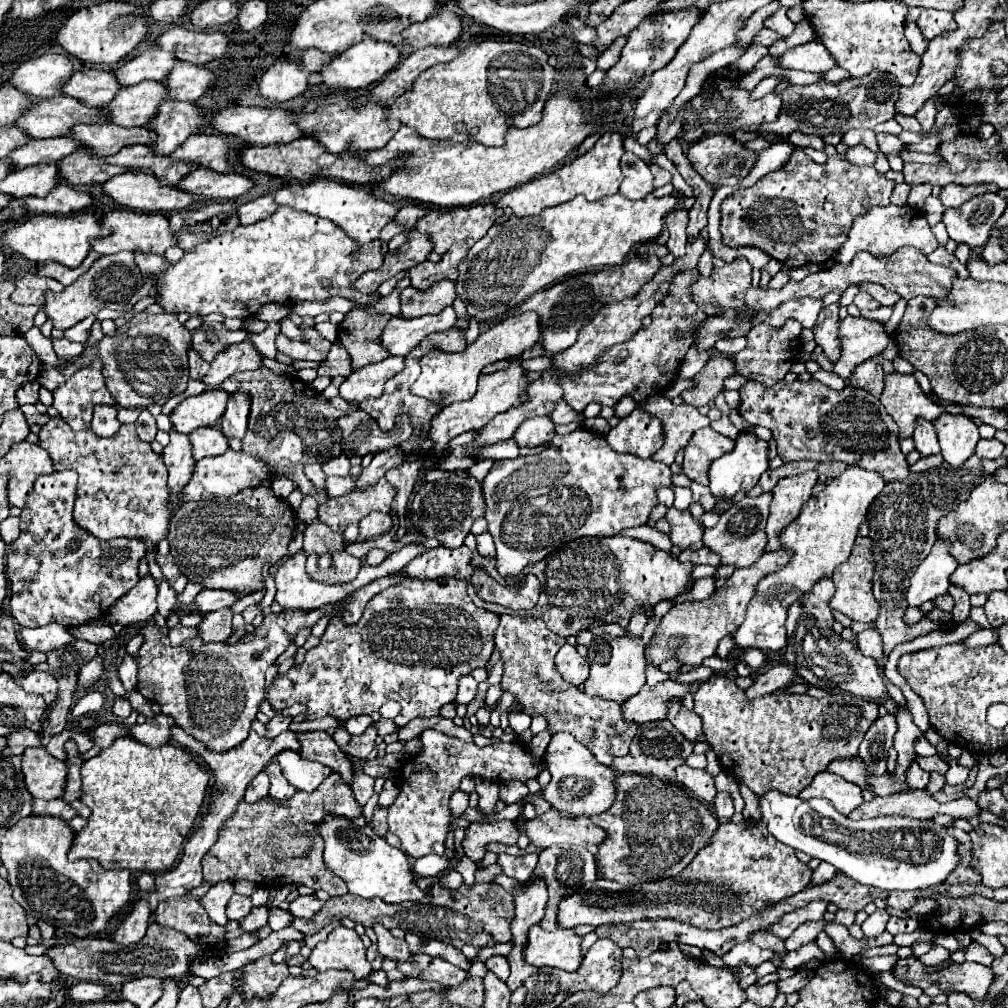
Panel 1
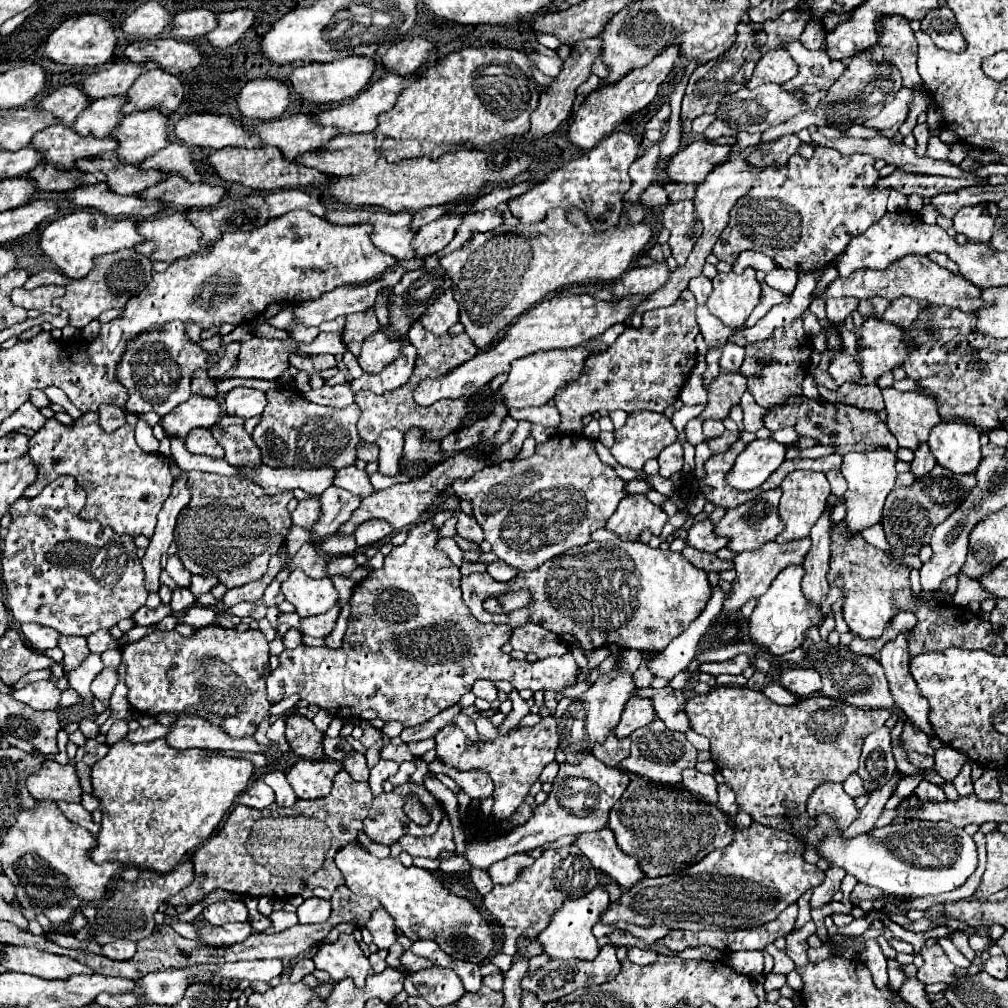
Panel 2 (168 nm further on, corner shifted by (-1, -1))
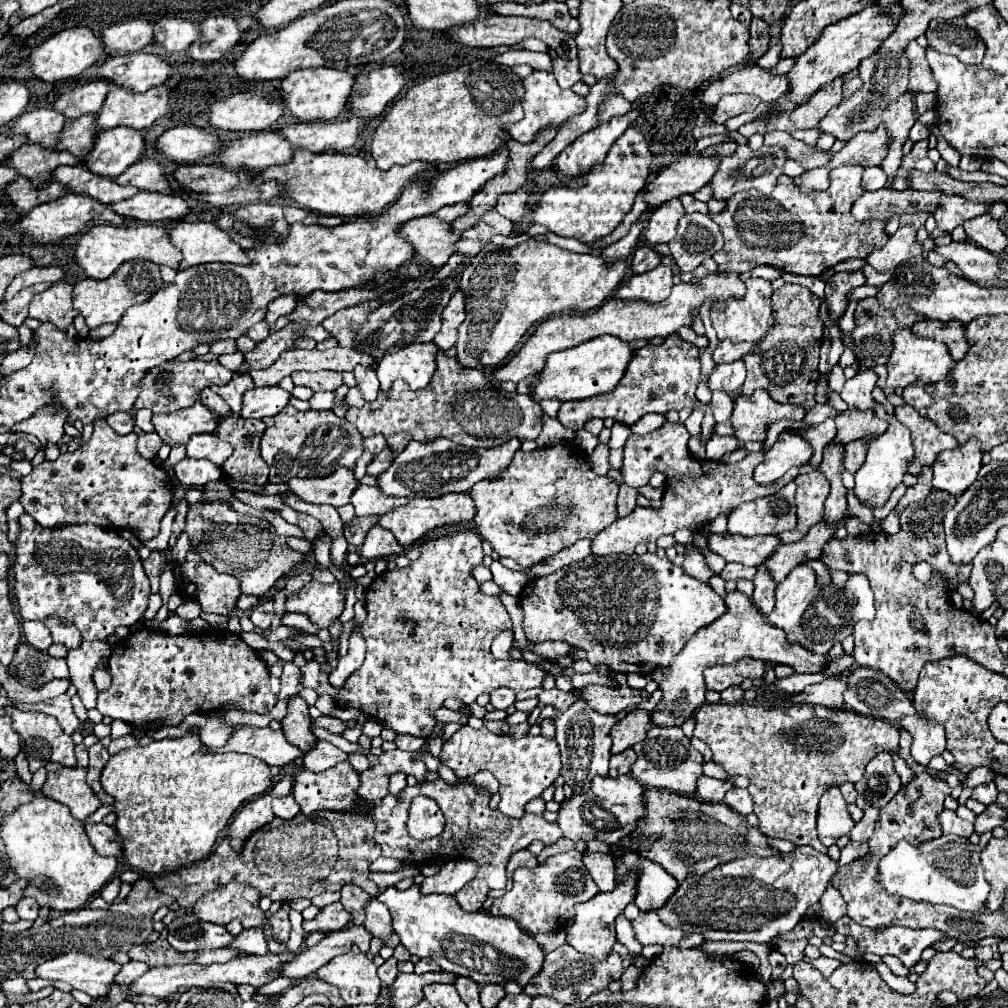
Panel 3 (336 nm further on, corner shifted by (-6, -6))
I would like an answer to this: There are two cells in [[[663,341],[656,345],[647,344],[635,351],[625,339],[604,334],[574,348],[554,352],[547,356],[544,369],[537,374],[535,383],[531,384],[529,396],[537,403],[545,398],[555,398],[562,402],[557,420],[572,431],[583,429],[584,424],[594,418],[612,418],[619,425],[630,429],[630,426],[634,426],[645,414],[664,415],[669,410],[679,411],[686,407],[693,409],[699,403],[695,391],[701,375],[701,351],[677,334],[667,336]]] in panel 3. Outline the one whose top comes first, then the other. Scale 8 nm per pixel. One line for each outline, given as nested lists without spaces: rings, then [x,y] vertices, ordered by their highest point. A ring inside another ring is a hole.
[[[604,334],[582,345],[548,355],[544,369],[537,374],[535,383],[531,384],[529,396],[537,403],[545,398],[566,402],[587,400],[614,391],[636,352],[628,344],[625,339]]]
[[[677,334],[667,336],[663,341],[656,345],[647,344],[635,352],[614,391],[587,400],[562,402],[557,420],[572,431],[583,429],[584,424],[594,418],[601,420],[612,418],[619,425],[630,429],[630,426],[634,426],[645,414],[664,415],[669,410],[695,408],[699,403],[695,391],[701,375],[701,351]]]

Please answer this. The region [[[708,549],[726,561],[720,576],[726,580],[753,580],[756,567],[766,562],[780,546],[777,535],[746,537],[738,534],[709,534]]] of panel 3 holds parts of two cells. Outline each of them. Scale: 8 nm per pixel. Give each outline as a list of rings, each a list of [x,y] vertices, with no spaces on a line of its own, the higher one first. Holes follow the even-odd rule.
[[[709,534],[708,549],[724,558],[726,563],[758,567],[772,557],[780,546],[777,535],[746,537],[738,534]]]
[[[726,563],[724,569],[719,575],[724,579],[724,581],[737,581],[739,579],[753,580],[756,575],[756,570],[756,567],[744,566],[739,563]]]

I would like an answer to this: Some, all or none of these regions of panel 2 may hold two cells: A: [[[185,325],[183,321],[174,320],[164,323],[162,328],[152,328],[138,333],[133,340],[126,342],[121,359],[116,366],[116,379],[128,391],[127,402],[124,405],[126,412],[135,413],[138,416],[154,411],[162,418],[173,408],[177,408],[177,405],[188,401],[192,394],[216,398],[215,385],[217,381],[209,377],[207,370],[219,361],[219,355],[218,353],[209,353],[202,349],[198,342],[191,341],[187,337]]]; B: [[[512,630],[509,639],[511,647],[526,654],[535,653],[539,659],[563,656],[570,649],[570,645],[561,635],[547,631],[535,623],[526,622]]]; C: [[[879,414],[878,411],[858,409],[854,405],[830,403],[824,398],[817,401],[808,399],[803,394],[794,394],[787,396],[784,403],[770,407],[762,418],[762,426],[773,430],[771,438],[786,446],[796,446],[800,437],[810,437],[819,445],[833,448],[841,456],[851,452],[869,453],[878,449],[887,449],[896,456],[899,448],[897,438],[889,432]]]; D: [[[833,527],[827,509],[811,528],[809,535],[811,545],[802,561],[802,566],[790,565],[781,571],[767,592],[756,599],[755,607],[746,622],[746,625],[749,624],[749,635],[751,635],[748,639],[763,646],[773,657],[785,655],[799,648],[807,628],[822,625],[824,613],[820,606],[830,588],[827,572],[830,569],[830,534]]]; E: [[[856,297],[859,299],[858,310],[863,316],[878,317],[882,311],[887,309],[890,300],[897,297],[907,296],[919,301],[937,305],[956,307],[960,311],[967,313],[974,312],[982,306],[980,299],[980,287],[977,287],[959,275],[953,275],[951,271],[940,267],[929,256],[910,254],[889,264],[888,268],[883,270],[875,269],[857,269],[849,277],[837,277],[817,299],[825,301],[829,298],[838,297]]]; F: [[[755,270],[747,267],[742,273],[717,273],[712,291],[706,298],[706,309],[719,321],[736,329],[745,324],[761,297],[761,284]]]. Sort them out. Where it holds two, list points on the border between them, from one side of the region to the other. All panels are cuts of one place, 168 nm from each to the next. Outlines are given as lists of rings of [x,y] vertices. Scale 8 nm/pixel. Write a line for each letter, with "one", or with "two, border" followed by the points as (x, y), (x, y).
A: two, border (206, 370), (198, 367), (192, 373), (189, 382), (192, 393)
B: one
C: two, border (773, 431), (790, 427), (799, 437)
D: two, border (802, 566), (802, 593), (810, 601), (820, 605)
E: two, border (860, 300), (876, 295), (889, 300)
F: one

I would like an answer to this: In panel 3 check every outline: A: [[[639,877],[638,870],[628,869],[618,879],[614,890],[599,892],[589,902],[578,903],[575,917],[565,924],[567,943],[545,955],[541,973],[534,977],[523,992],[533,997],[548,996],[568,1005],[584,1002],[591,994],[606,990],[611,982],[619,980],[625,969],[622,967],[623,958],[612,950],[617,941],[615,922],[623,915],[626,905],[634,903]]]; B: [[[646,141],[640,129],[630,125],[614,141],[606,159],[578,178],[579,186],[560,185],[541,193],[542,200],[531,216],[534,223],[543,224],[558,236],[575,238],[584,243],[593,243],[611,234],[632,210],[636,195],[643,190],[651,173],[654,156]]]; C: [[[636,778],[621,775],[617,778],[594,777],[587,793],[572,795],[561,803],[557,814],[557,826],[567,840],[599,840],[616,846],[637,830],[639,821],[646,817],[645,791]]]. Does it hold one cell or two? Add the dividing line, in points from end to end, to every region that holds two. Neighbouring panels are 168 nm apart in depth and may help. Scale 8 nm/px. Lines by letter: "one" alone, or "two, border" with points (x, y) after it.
A: two, border (567, 943), (582, 953), (597, 959), (604, 959), (612, 950)
B: one
C: one

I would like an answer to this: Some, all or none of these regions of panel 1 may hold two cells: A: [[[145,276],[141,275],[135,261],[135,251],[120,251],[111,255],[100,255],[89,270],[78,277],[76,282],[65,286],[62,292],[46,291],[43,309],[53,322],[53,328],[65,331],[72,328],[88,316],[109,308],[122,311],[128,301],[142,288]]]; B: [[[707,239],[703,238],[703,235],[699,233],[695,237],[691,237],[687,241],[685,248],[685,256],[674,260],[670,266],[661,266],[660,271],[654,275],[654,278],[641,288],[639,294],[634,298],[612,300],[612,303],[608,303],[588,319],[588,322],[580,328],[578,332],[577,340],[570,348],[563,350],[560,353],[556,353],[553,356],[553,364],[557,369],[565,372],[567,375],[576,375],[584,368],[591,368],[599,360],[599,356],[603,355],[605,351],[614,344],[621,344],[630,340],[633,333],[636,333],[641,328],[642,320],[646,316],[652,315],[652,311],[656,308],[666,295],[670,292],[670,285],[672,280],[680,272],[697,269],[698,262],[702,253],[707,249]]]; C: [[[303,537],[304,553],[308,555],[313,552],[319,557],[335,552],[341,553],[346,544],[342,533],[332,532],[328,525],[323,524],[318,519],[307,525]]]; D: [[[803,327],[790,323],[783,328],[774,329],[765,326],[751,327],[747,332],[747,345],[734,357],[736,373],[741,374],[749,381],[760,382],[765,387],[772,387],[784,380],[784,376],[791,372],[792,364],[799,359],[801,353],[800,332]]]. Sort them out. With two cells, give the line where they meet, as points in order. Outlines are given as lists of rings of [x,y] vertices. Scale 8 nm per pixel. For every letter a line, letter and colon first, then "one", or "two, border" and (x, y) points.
A: one
B: one
C: one
D: one

